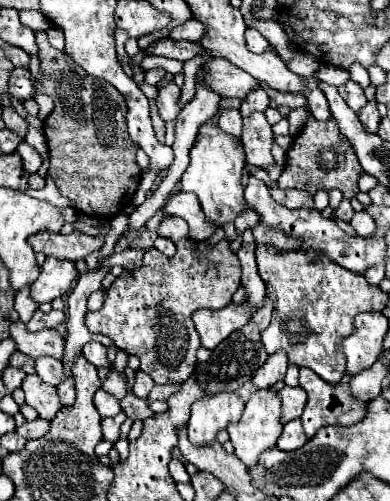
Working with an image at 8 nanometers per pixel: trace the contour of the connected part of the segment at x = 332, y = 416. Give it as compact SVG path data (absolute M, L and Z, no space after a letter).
M307 368L299 370L299 386L307 392L307 406L305 406L305 412L303 412L301 420L303 420L305 434L309 438L313 438L315 432L323 426L353 426L353 424L357 424L365 418L369 404L359 402L357 398L353 398L349 380L351 380L351 374L345 374L341 378L341 382L331 386L329 382L323 382L323 378L313 374L313 370L307 370Z

